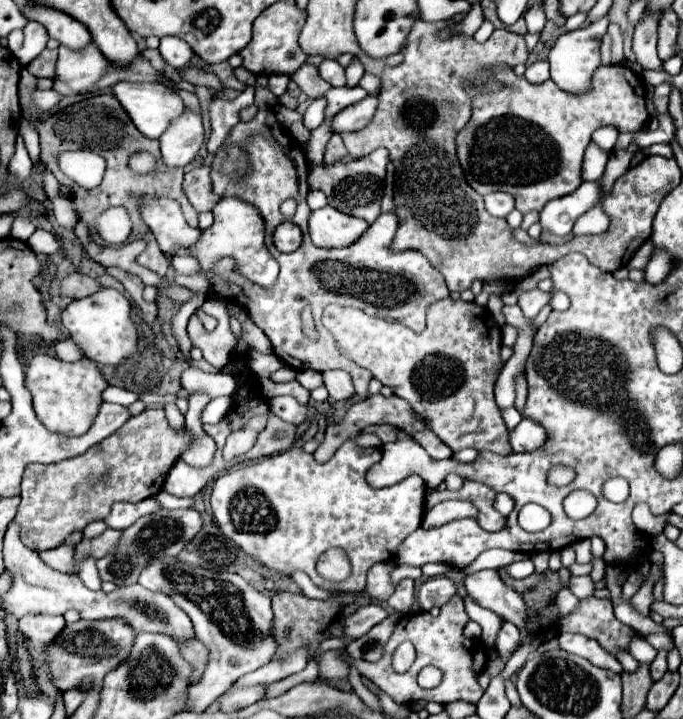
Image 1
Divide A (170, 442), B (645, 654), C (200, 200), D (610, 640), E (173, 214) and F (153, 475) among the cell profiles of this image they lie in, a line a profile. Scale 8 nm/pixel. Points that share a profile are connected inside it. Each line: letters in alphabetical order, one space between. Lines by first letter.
A F
B
C
D
E

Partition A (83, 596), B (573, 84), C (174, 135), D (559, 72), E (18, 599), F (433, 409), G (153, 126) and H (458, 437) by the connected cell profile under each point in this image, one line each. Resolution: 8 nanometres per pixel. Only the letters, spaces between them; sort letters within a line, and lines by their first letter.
A E
B D
C
F H
G

